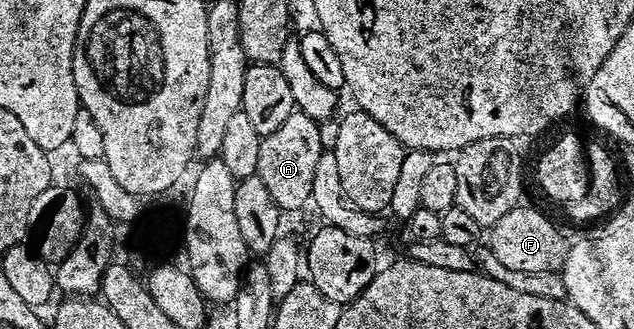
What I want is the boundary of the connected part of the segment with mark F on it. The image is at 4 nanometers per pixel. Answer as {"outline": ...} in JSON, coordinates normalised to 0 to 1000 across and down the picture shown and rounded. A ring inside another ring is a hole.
{"outline":[[[820,620],[808,632],[808,644],[789,657],[789,669],[771,690],[773,760],[779,769],[781,790],[811,833],[868,833],[872,821],[874,830],[885,824],[896,733],[874,690],[871,666],[860,663],[845,629],[830,623]]]}

